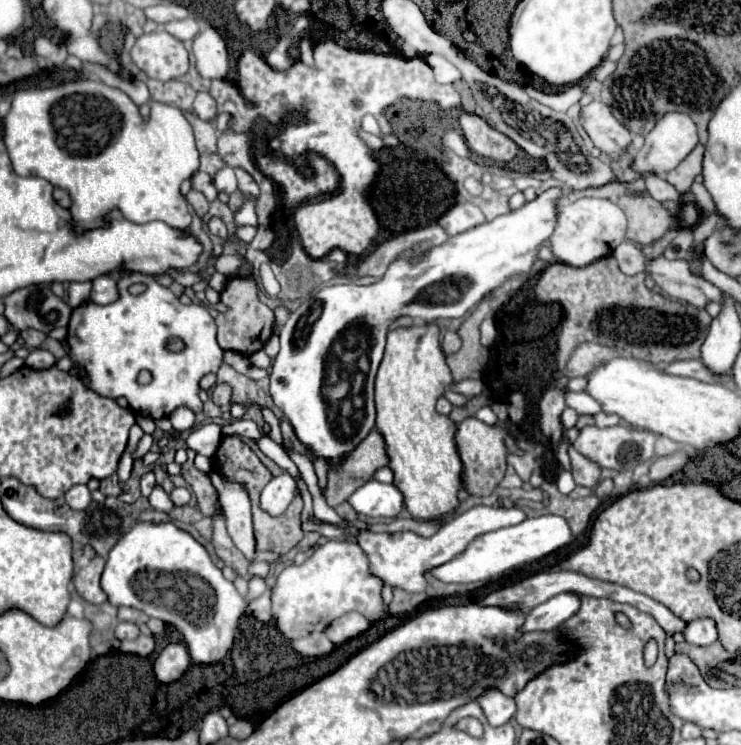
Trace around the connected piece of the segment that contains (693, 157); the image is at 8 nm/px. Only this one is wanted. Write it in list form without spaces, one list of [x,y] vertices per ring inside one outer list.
[[[696,145],[696,149],[664,179],[676,187],[676,191],[682,195],[690,189],[694,177],[702,171],[702,155],[704,155],[704,145]]]

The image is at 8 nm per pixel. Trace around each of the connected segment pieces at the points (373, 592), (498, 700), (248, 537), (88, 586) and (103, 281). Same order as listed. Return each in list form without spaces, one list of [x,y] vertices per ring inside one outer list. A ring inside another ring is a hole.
[[[334,539],[320,545],[302,565],[290,565],[276,577],[272,587],[272,615],[288,639],[300,639],[316,629],[326,629],[330,621],[350,611],[362,613],[368,621],[378,621],[388,611],[382,599],[382,587],[384,581],[370,571],[368,557],[360,545],[348,539]]]
[[[484,689],[484,693],[478,697],[478,705],[482,707],[486,719],[490,725],[504,725],[508,723],[516,713],[516,703],[512,697],[504,695],[500,689]]]
[[[216,471],[210,473],[210,481],[218,491],[218,501],[226,513],[226,527],[234,541],[234,545],[244,553],[244,557],[254,563],[256,561],[256,539],[252,529],[250,501],[242,485],[228,483]]]
[[[94,557],[86,567],[82,567],[74,575],[76,591],[88,603],[104,603],[106,601],[106,593],[100,587],[102,571],[104,571],[104,559],[102,557]]]
[[[104,275],[104,277],[98,277],[98,279],[92,281],[90,301],[106,305],[106,303],[116,301],[116,297],[118,297],[118,293],[116,293],[116,279]]]

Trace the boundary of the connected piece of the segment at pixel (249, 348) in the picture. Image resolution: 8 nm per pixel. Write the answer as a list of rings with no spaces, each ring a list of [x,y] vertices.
[[[240,277],[230,279],[226,289],[222,291],[222,303],[228,305],[228,311],[224,311],[216,317],[218,345],[226,351],[240,351],[244,355],[250,355],[250,353],[262,349],[264,343],[268,341],[268,337],[272,335],[274,315],[272,315],[270,307],[266,307],[264,303],[258,301],[256,283],[250,277],[248,279],[240,279]]]

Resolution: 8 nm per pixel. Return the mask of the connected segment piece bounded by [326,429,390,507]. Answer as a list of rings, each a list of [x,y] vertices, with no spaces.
[[[374,429],[354,451],[340,469],[328,471],[326,485],[326,503],[330,507],[346,501],[358,487],[374,479],[374,473],[382,467],[388,467],[390,457],[386,451],[384,437]]]

